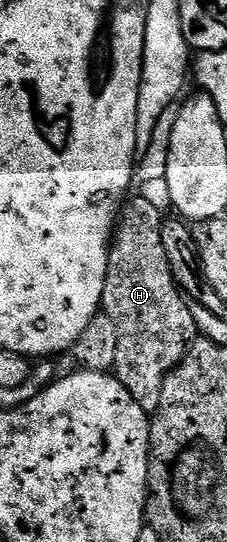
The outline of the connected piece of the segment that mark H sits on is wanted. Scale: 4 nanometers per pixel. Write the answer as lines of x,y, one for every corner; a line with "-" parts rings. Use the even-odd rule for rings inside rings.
138,194
131,195
119,208
110,241
110,257
104,282
101,311
112,318
116,334
116,362
112,372
118,377
124,390
143,412
150,414
160,402
162,383
166,375
186,357
188,339
186,340
186,308
182,305
182,296
174,285
174,276
170,273
168,249
164,246
162,225
164,212
156,209

